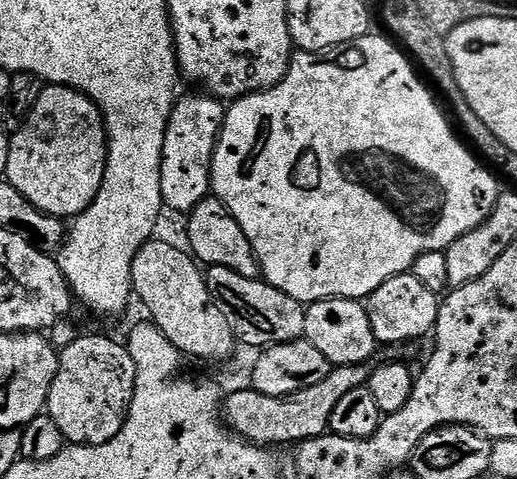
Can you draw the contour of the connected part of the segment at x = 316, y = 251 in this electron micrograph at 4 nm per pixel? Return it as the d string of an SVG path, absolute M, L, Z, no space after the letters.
M375 36L362 37L326 53L296 52L281 83L262 93L250 93L230 102L215 145L211 164L213 196L230 211L237 223L241 223L241 231L245 231L245 239L249 239L259 260L262 280L304 303L328 301L331 297L365 299L377 291L381 283L402 273L410 273L413 263L417 263L421 255L429 255L429 251L446 251L461 239L461 235L469 235L469 231L473 231L473 227L480 225L493 211L501 192L501 186L495 182L496 174L460 140L449 117L447 122L446 115L431 98L432 90L427 90L419 82L420 74L408 54L394 40Z

